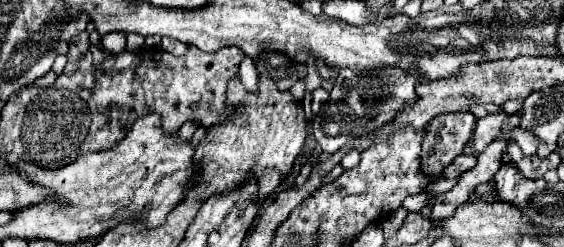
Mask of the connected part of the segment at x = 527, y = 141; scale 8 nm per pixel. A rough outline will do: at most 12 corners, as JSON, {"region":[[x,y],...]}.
{"region":[[521,126],[509,130],[509,138],[521,146],[523,154],[535,154],[539,140]]}

